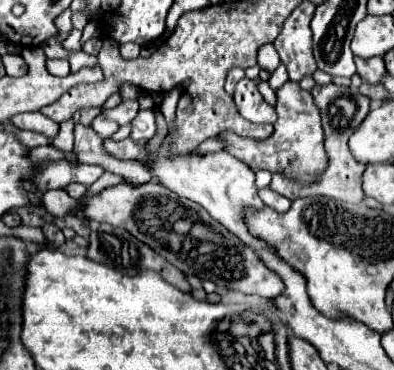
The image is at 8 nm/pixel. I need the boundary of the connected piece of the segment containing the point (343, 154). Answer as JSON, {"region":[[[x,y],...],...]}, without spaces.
{"region":[[[329,83],[329,85],[315,85],[311,89],[313,93],[313,99],[315,99],[315,105],[319,107],[321,111],[321,119],[323,119],[323,129],[325,129],[325,149],[327,149],[327,155],[329,155],[329,167],[327,171],[323,173],[321,181],[319,183],[313,183],[313,185],[303,185],[303,183],[297,183],[297,181],[285,181],[285,177],[279,177],[277,173],[273,175],[273,181],[271,181],[271,189],[281,193],[283,197],[287,199],[299,199],[299,197],[311,197],[311,195],[327,195],[327,197],[333,197],[333,199],[339,199],[339,201],[349,201],[349,203],[359,203],[363,199],[363,189],[361,189],[361,175],[365,171],[365,165],[355,161],[347,149],[347,139],[349,135],[357,129],[357,125],[365,119],[365,115],[369,113],[369,97],[365,95],[351,95],[349,87],[343,87],[343,85],[335,85],[335,83]]]}

